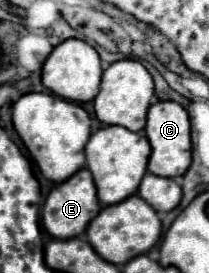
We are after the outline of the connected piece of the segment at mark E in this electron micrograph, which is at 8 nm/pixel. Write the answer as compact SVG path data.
M80 169L70 179L56 185L48 193L44 209L42 209L42 225L56 239L58 237L78 237L80 233L84 233L86 225L98 215L100 209L102 209L102 205L96 197L96 187L94 187L92 173L88 169Z

